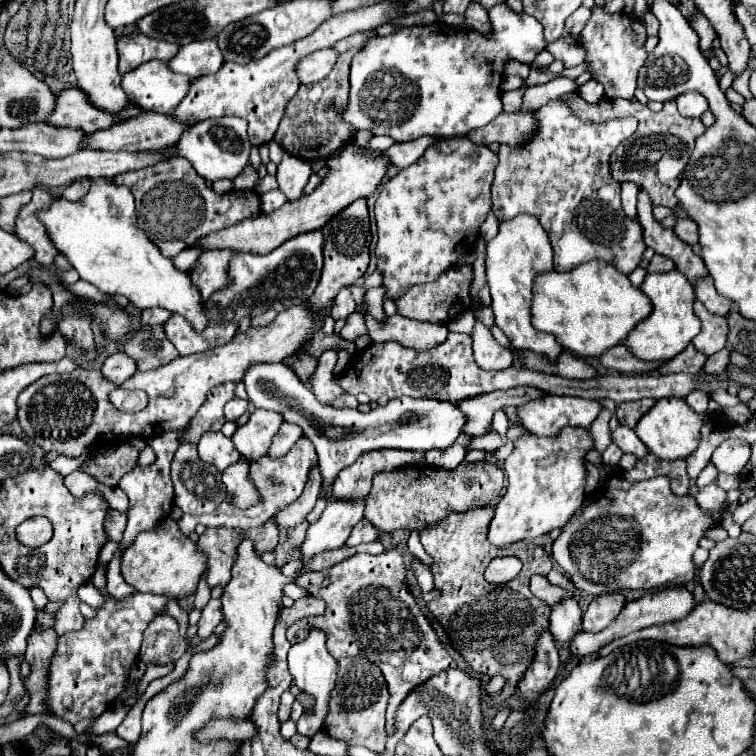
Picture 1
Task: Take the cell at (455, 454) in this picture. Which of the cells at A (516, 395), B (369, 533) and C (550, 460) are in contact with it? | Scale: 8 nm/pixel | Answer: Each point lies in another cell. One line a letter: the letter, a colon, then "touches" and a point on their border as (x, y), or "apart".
A: touches (466, 436)
B: apart
C: apart

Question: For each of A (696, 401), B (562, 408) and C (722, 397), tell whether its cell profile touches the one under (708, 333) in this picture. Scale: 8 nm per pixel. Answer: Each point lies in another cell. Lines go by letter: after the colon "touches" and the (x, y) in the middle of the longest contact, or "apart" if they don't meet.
A: apart
B: apart
C: apart

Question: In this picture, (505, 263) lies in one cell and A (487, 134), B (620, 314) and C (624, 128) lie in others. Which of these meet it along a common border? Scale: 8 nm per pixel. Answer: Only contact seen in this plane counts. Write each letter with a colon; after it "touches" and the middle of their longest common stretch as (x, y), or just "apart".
A: apart
B: touches (530, 312)
C: touches (541, 226)

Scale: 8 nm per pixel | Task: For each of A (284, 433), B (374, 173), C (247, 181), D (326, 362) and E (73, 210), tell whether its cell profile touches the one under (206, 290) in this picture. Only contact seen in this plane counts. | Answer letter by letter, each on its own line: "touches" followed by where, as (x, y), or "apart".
A: apart
B: touches (220, 249)
C: apart
D: apart
E: touches (196, 287)

